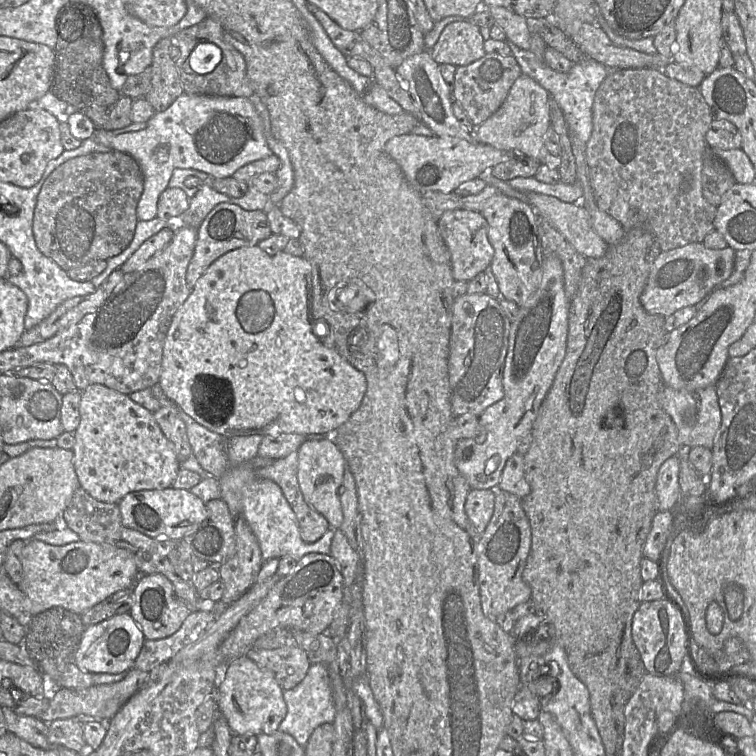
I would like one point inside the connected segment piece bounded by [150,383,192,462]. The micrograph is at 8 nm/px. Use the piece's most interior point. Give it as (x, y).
(168, 418)

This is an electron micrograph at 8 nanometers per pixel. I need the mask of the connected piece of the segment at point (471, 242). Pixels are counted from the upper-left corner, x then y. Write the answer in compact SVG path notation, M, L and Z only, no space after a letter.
M454 209L444 212L437 221L440 235L449 251L455 281L469 282L491 264L494 248L488 240L489 225L480 212Z

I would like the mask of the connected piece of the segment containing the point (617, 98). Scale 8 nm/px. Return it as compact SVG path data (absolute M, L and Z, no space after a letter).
M658 68L613 70L596 91L592 113L593 130L586 143L585 153L595 201L600 210L616 219L626 231L635 227L643 227L650 231L657 240L661 251L669 251L689 243L702 242L707 234L715 230L714 219L717 207L710 204L702 192L703 162L706 153L710 150L705 136L715 116L698 87L672 79Z

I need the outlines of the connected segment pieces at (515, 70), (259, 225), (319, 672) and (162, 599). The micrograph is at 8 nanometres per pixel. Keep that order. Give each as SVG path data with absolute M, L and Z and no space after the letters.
M485 53L483 57L466 66L457 66L452 91L453 102L462 106L472 124L477 127L503 104L513 83L520 75L522 75L521 67L512 55Z
M228 202L218 204L209 212L197 230L194 253L186 271L188 288L192 290L208 267L224 254L241 247L256 246L271 235L272 231L265 211L247 211Z
M323 663L311 664L303 680L294 688L284 690L283 698L287 705L287 713L278 730L290 734L303 748L313 730L321 724L332 723L336 716L332 689L328 670Z
M163 574L142 575L132 588L133 605L130 615L142 630L146 640L158 640L171 636L190 613L189 607L177 597L170 580Z

